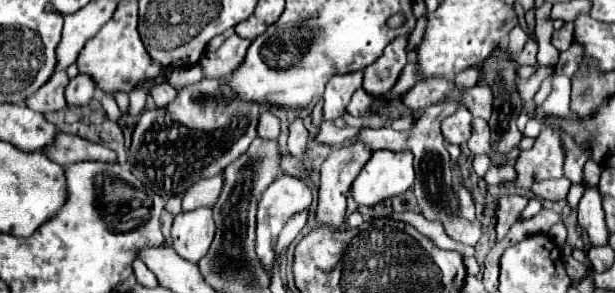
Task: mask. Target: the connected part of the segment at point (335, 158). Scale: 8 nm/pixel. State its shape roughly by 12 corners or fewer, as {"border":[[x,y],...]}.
{"border":[[367,146],[331,148],[321,166],[319,226],[343,228]]}

